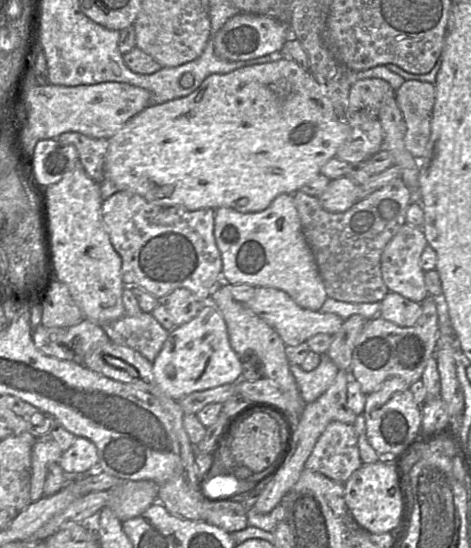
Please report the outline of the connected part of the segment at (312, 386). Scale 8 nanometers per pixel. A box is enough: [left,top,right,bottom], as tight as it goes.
[290,354,339,403]

